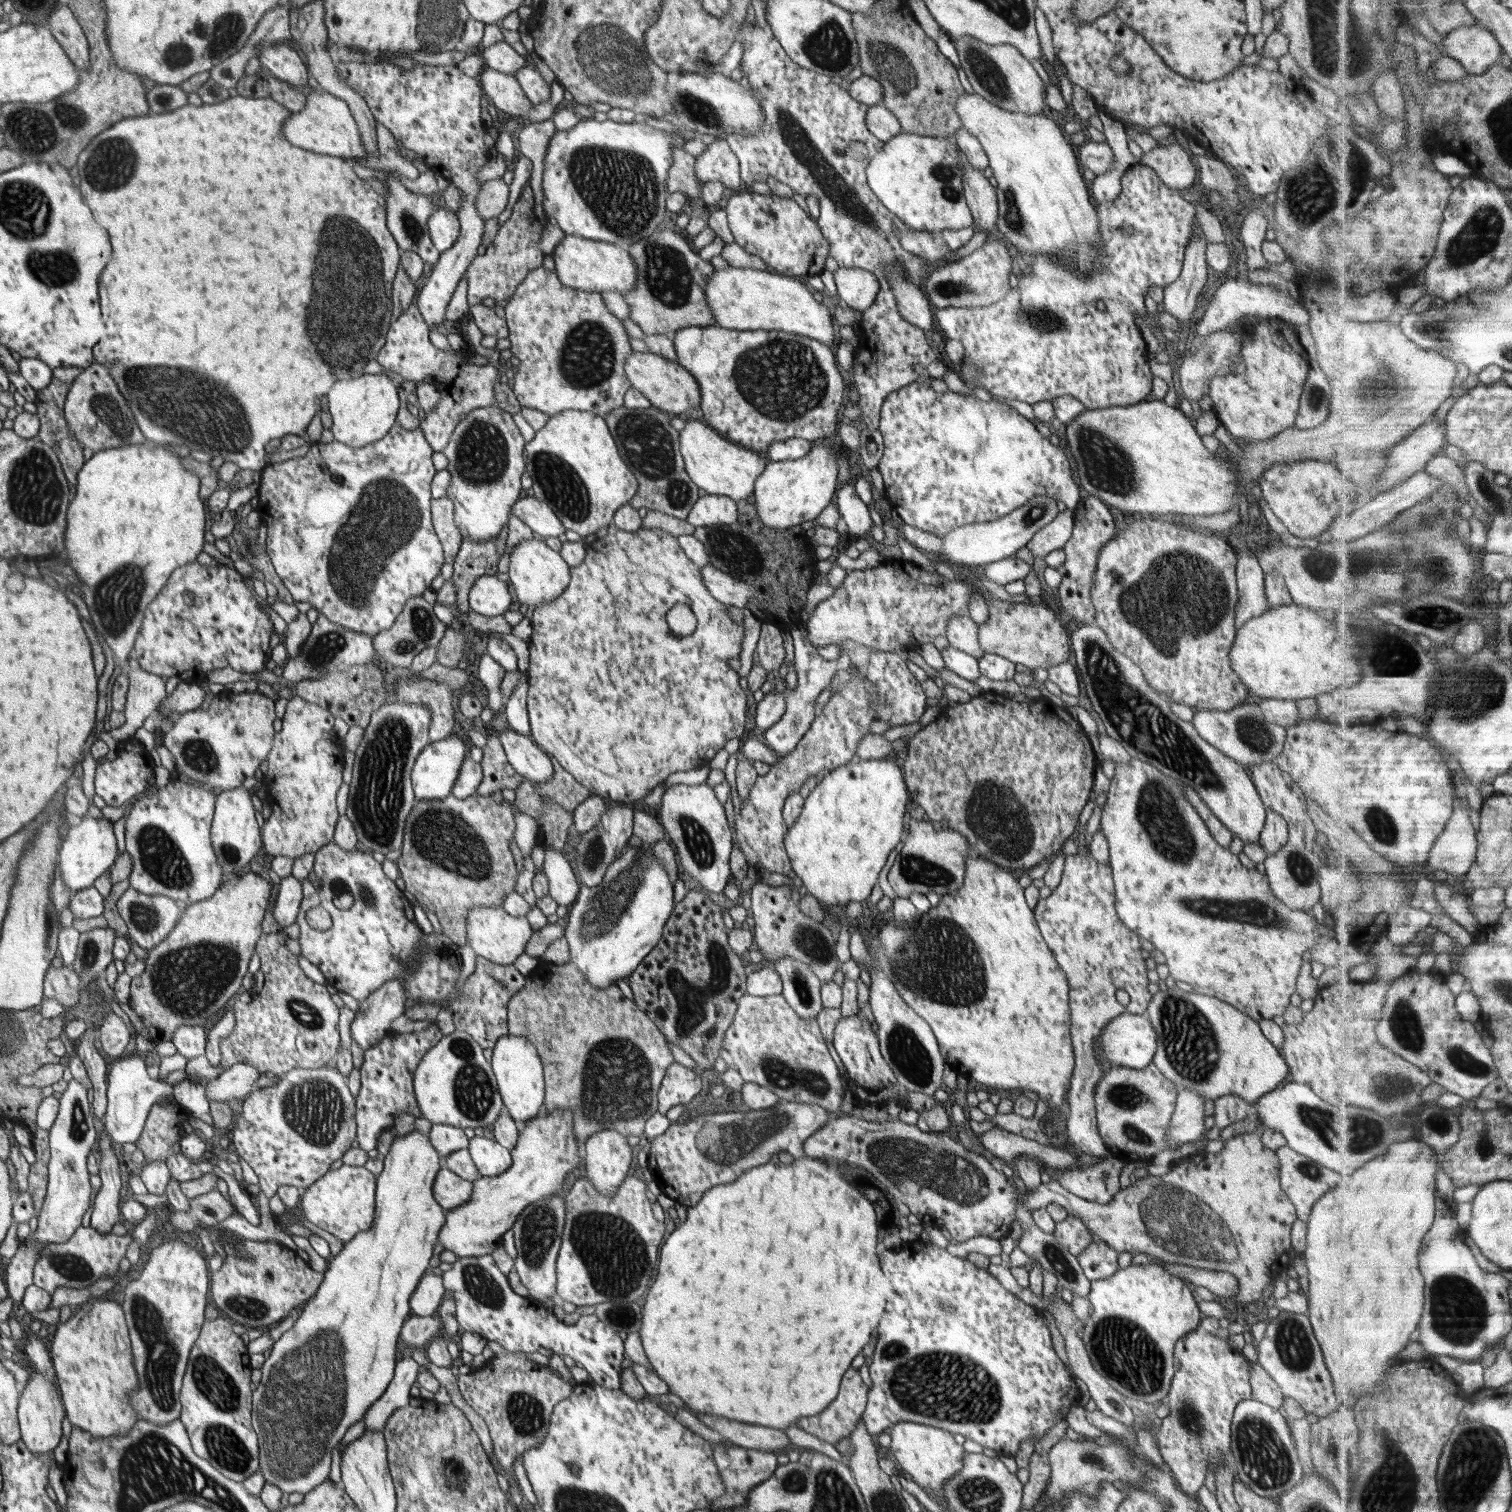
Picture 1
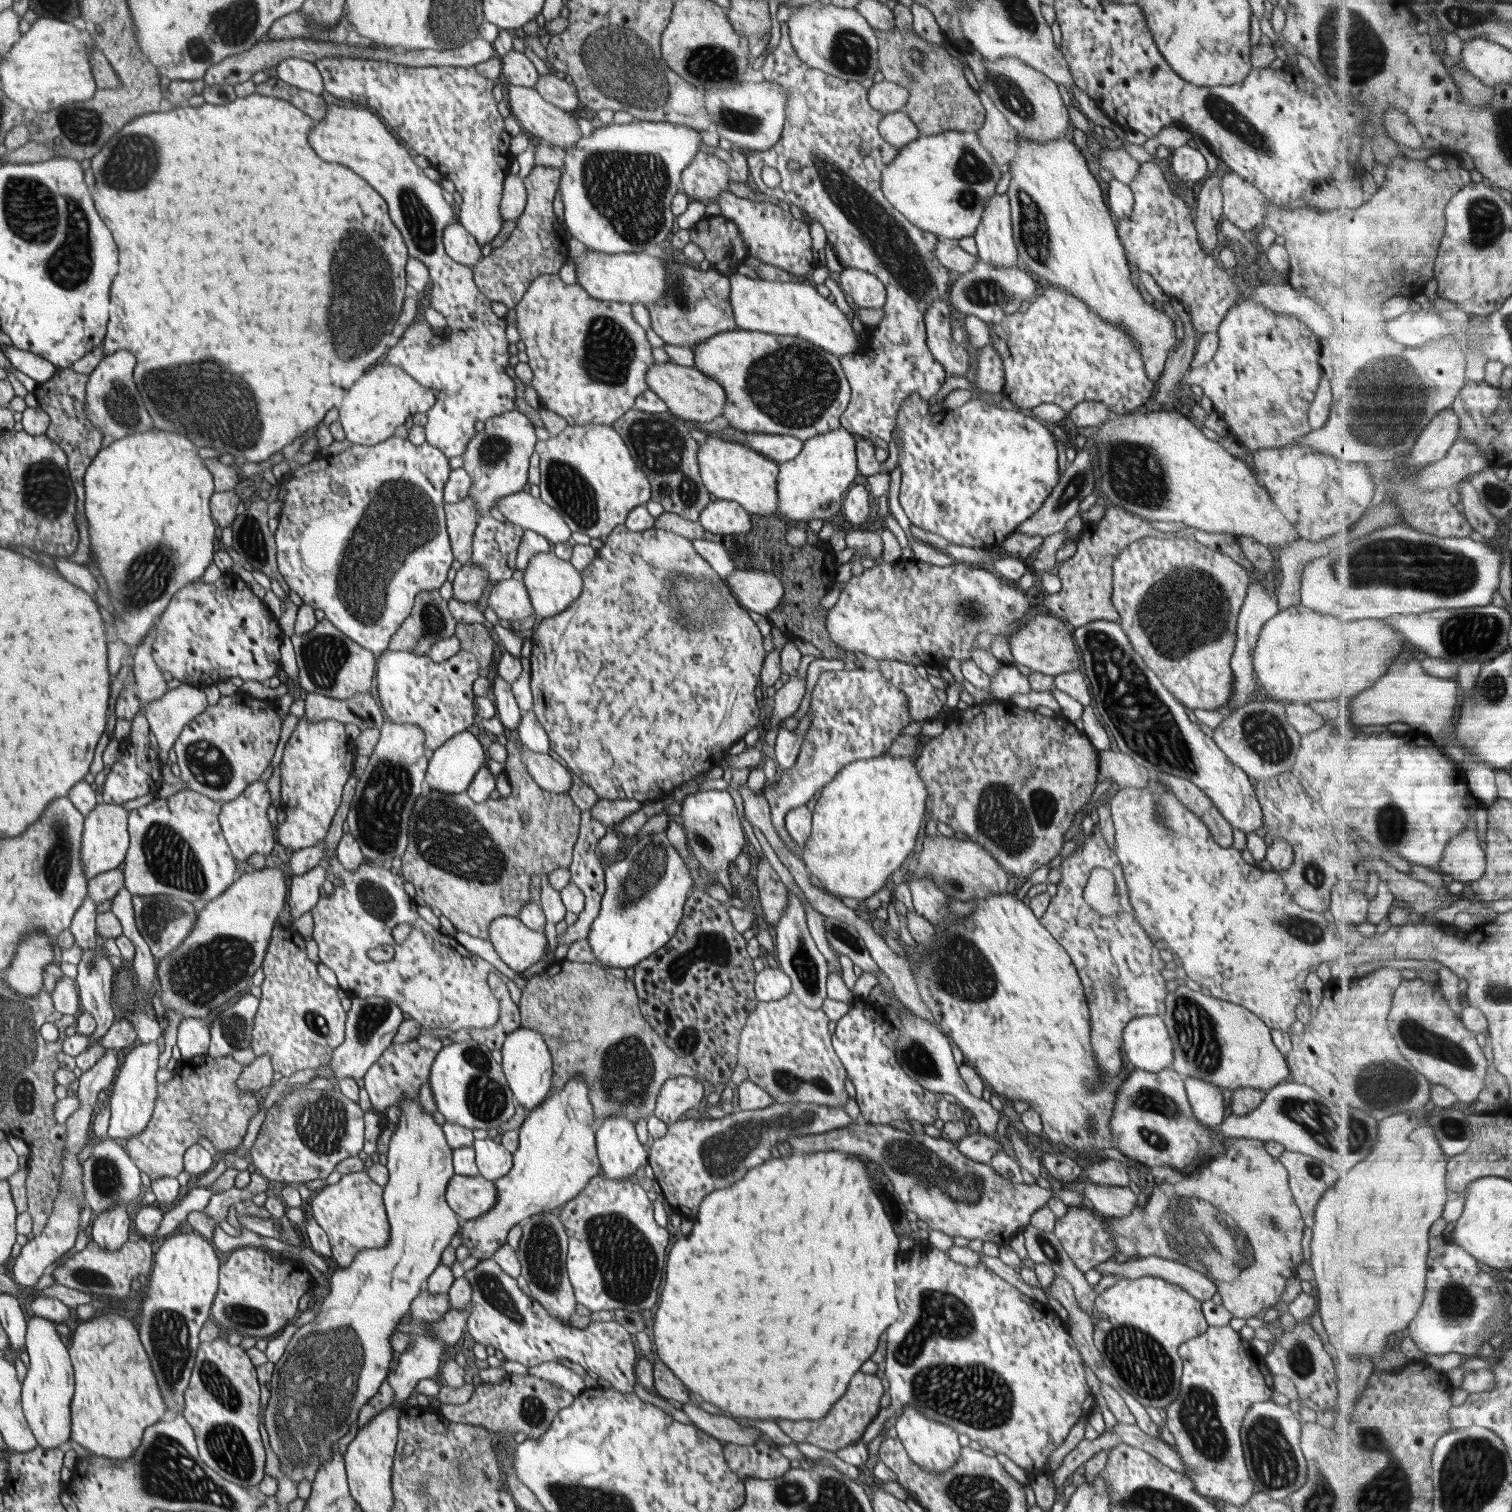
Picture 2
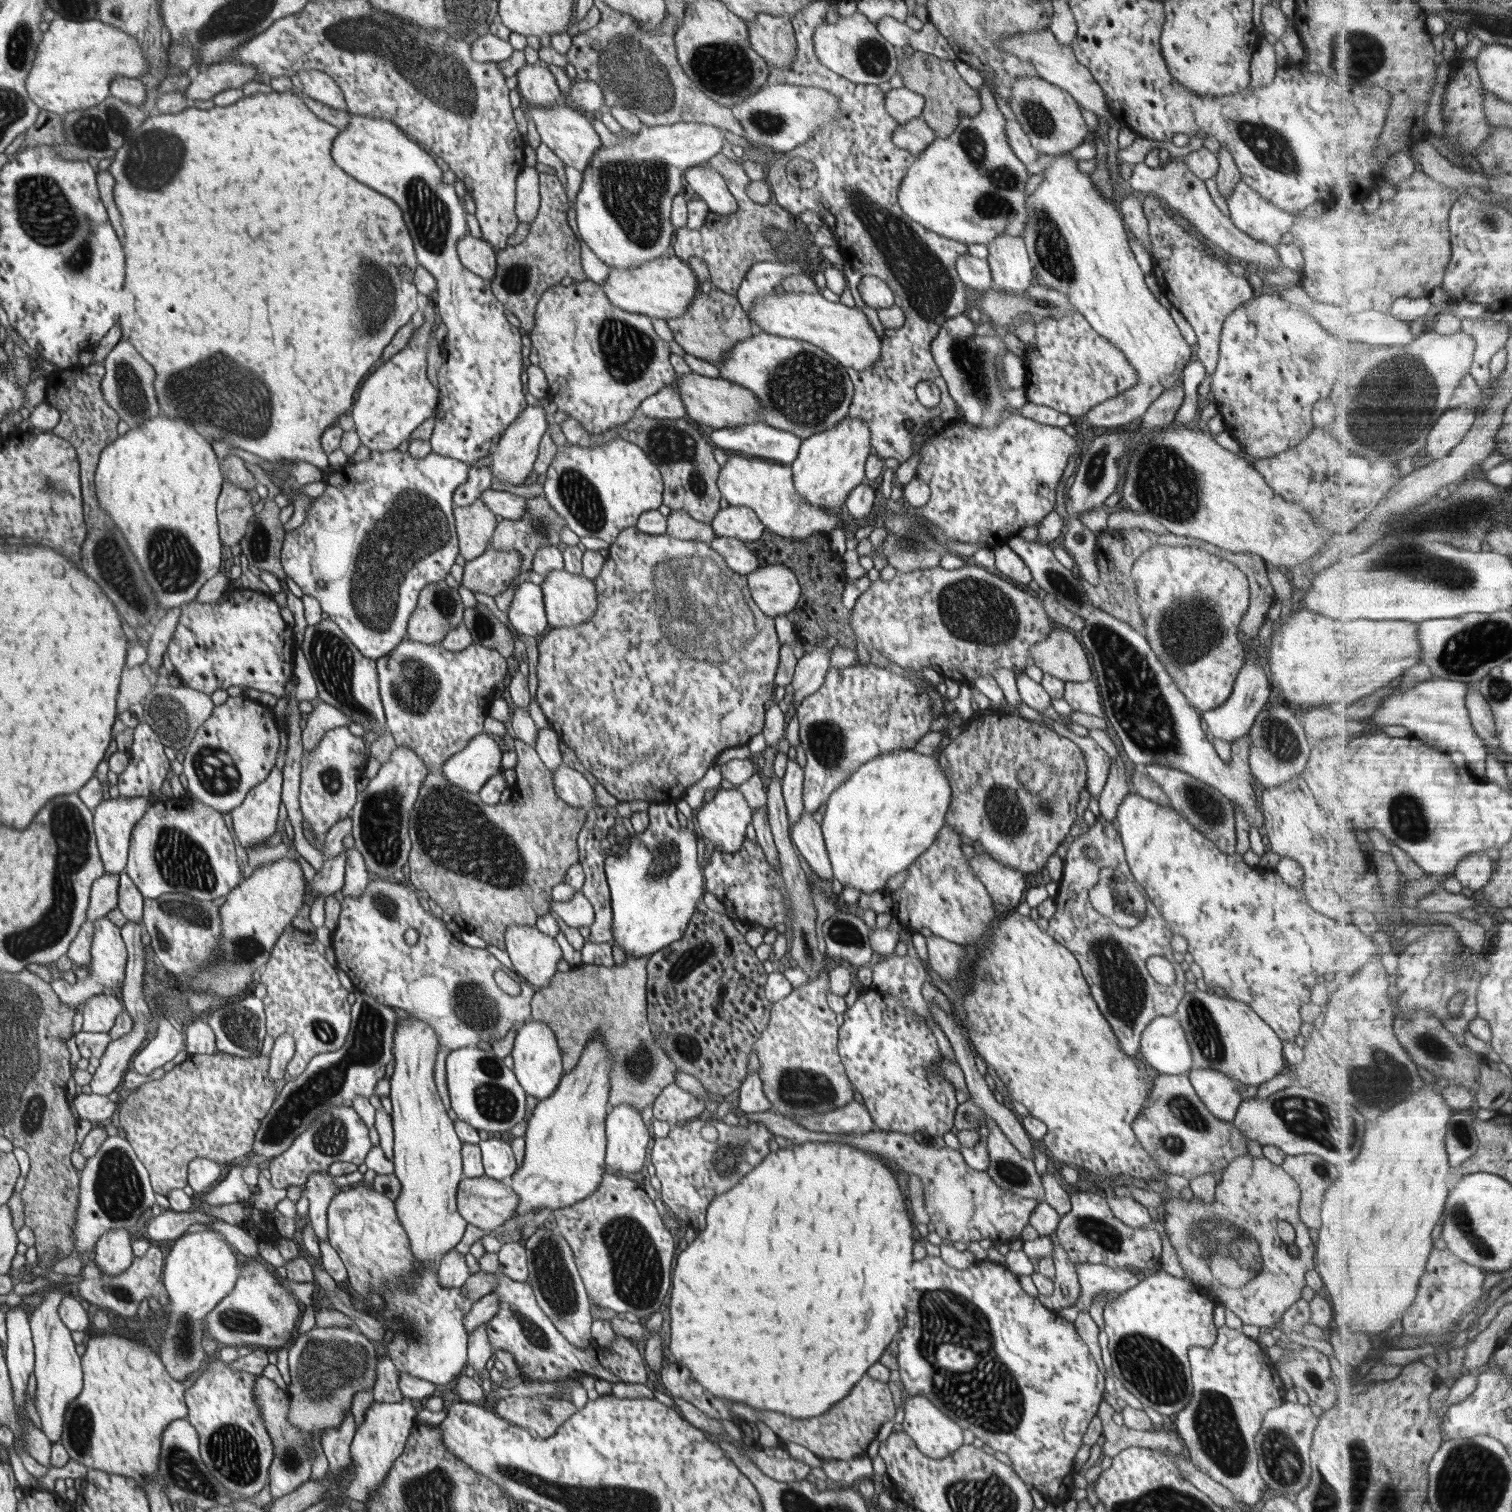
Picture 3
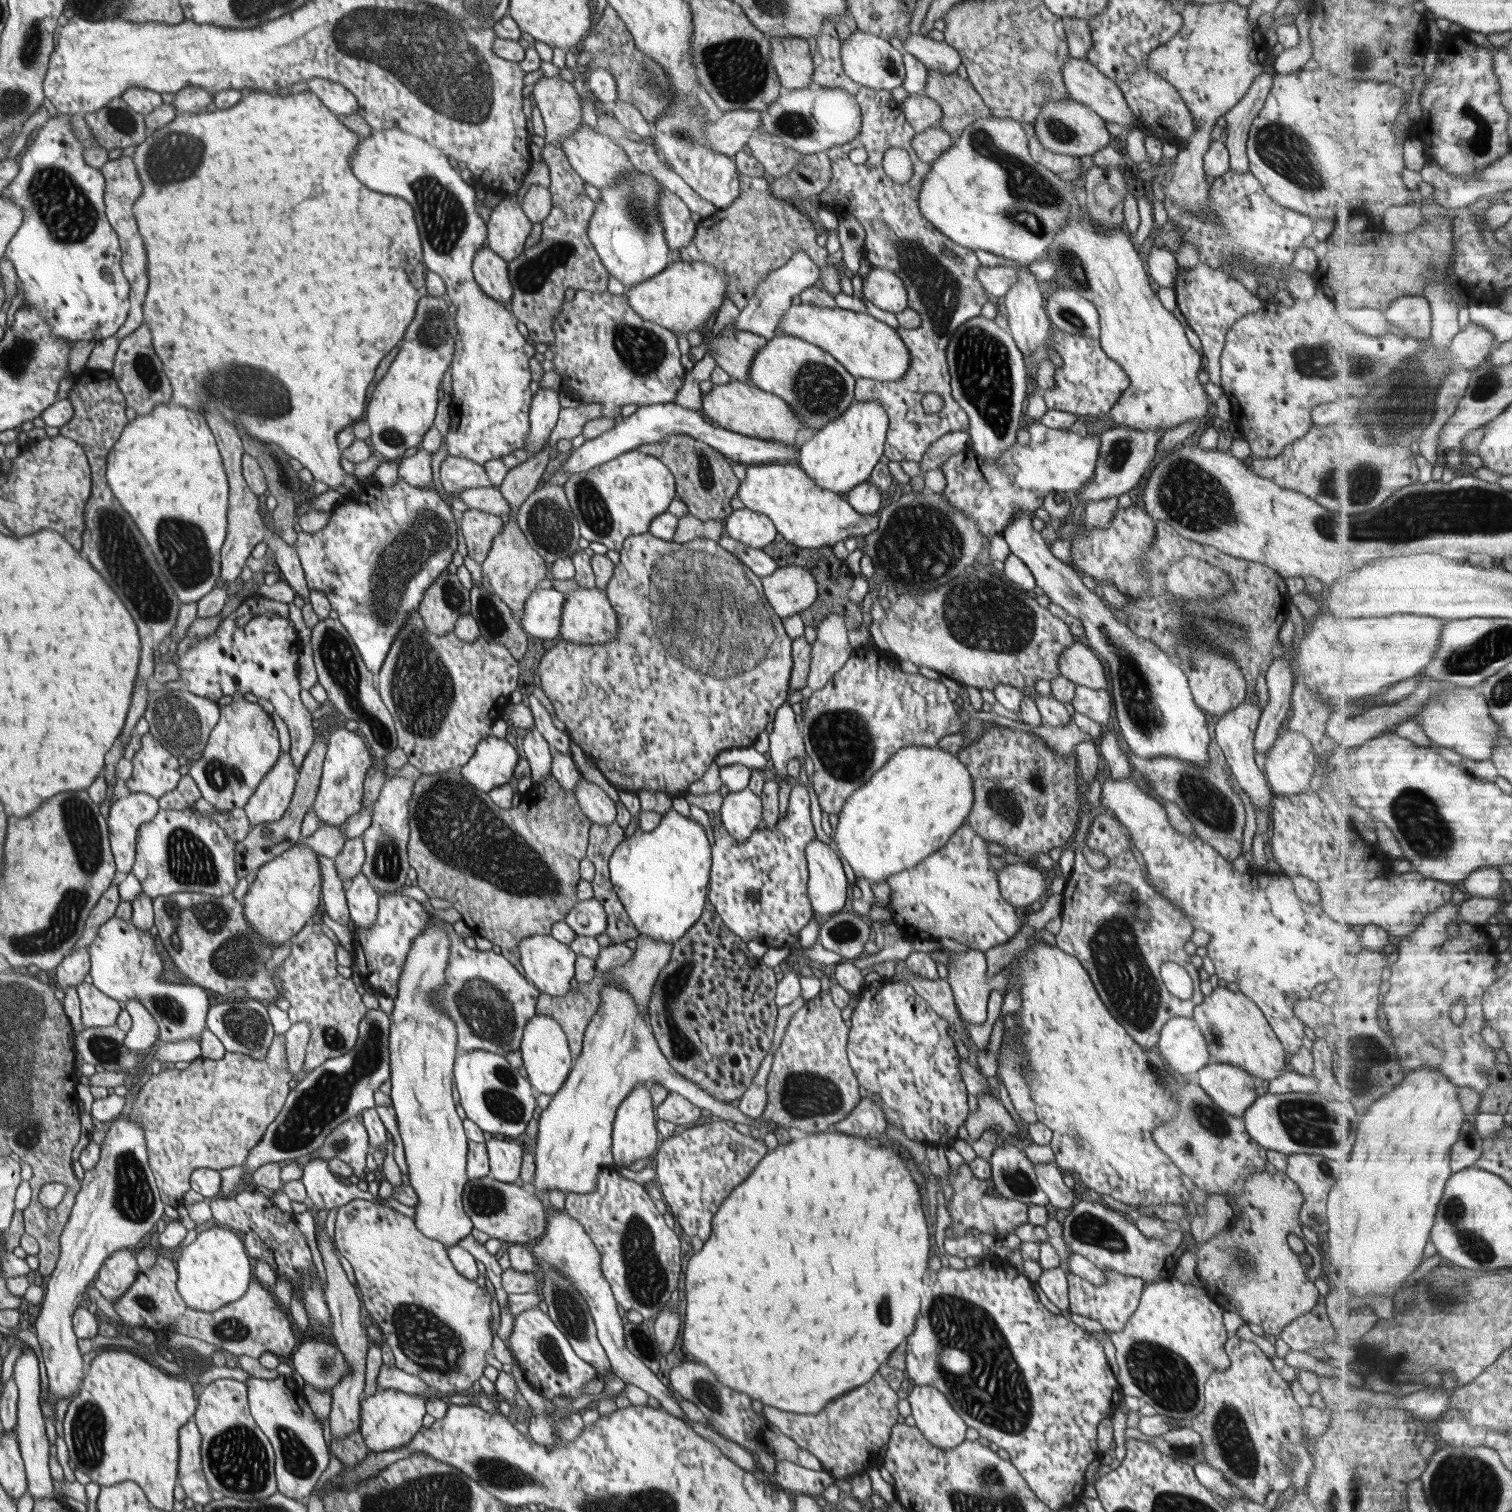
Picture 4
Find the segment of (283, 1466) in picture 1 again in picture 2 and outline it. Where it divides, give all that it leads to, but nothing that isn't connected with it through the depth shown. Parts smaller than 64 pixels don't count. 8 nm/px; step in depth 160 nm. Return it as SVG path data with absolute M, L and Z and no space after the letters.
M416 1096L416 1098L404 1099L403 1102L399 1104L399 1108L401 1114L396 1129L391 1136L387 1152L386 1166L389 1172L389 1183L383 1187L383 1203L386 1205L387 1217L391 1223L391 1239L386 1247L381 1247L380 1249L364 1249L364 1251L360 1251L360 1253L356 1254L355 1260L352 1261L350 1267L340 1267L333 1272L329 1280L330 1294L324 1298L320 1313L317 1313L313 1322L304 1325L301 1330L294 1333L285 1349L286 1353L284 1353L278 1363L275 1364L270 1380L272 1386L268 1388L268 1390L270 1390L270 1401L268 1401L268 1407L266 1407L265 1432L268 1435L269 1444L271 1446L270 1450L273 1450L278 1456L282 1472L296 1484L303 1482L304 1479L313 1482L315 1476L319 1472L318 1468L320 1468L324 1462L328 1462L328 1460L331 1459L334 1444L348 1433L350 1426L352 1426L359 1417L359 1410L370 1398L374 1398L374 1396L378 1394L378 1390L382 1387L384 1380L389 1378L389 1366L396 1364L396 1348L392 1348L392 1336L396 1336L398 1320L402 1320L402 1318L408 1314L412 1300L419 1296L419 1293L423 1290L424 1284L434 1274L436 1268L439 1268L438 1264L440 1264L440 1256L442 1256L444 1248L450 1244L450 1240L454 1238L454 1234L460 1231L460 1222L458 1222L458 1218L456 1218L456 1214L454 1214L455 1209L452 1209L451 1205L447 1203L447 1186L451 1182L451 1178L455 1175L455 1167L454 1149L448 1144L443 1126L438 1126L432 1113L426 1112L418 1096Z

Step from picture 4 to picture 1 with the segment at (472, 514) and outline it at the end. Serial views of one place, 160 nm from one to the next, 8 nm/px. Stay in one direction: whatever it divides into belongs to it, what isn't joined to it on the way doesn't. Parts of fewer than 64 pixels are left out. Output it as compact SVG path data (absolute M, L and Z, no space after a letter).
M448 497L431 500L432 520L435 531L443 543L444 556L454 562L463 544L463 533L455 523L455 501Z

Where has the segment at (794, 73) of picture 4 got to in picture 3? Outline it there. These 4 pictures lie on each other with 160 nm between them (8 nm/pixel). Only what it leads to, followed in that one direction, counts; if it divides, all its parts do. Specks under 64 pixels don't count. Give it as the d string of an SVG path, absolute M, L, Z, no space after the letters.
M779 14L759 15L747 21L752 48L775 68L791 66L796 58L796 33L787 16Z

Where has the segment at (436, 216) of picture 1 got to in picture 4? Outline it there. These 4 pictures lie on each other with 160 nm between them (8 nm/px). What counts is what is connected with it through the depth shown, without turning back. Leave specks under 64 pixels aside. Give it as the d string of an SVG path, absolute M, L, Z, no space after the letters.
M486 245L479 250L474 260L475 279L488 297L509 308L512 301L512 283L508 276L508 263Z

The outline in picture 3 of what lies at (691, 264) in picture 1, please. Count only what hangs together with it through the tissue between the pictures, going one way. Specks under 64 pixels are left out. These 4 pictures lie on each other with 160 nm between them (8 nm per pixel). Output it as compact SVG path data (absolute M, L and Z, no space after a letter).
M718 288L711 290L709 294L698 290L684 315L676 319L666 319L666 323L674 341L680 344L687 354L716 366L720 361L724 361L724 355L730 353L735 344L752 337L756 331L737 298Z

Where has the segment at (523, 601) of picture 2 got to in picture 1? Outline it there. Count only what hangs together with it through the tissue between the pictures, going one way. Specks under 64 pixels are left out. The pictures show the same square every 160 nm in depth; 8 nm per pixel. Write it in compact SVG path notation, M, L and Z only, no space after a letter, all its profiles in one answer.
M495 575L480 577L472 585L469 608L484 616L498 616L516 607L514 593L506 581L499 580Z

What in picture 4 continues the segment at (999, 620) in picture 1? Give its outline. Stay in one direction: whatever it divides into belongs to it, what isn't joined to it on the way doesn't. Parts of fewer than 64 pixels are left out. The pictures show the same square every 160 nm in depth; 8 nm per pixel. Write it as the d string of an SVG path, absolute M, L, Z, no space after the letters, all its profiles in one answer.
M1076 640L1058 659L1062 676L1094 690L1108 688L1106 668L1083 640Z

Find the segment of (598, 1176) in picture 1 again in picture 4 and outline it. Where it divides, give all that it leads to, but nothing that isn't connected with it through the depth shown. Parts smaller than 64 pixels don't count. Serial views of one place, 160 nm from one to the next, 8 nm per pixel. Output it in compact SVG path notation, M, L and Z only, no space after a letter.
M647 1084L636 1087L618 1107L613 1122L612 1133L612 1154L616 1167L628 1167L635 1160L646 1158L652 1152L656 1152L658 1146L657 1117L655 1116L654 1106L650 1087Z

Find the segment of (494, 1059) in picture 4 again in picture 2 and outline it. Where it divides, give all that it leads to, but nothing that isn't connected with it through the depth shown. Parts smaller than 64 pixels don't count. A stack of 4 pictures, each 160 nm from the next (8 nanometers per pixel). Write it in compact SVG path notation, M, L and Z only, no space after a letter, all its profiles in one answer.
M474 1039L464 1040L462 1042L453 1042L443 1047L439 1055L436 1056L435 1063L432 1063L429 1083L436 1101L437 1110L440 1111L446 1121L470 1129L490 1128L499 1129L500 1124L508 1122L514 1112L516 1112L516 1097L509 1087L506 1075L502 1072L502 1066L492 1058L492 1051L483 1044Z

